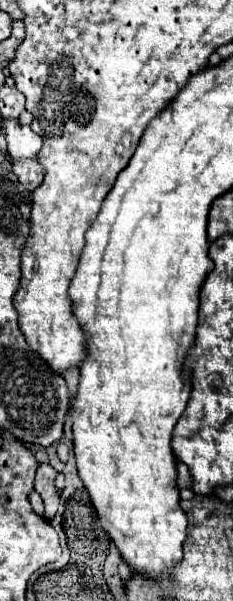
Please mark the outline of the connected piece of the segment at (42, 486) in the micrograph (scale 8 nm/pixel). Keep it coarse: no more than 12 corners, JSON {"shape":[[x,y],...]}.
{"shape":[[39,465],[35,491],[45,503],[43,517],[55,517],[59,495],[55,491],[57,471]]}

